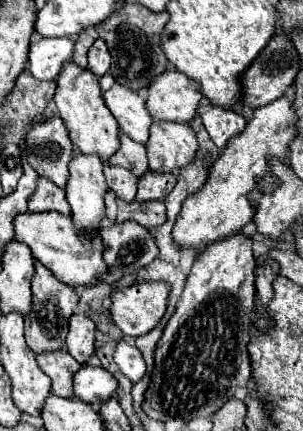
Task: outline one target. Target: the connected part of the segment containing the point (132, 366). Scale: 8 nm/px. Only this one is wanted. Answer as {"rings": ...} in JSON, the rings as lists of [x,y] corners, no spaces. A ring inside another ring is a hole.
{"rings":[[[120,341],[114,353],[114,361],[120,367],[120,371],[132,381],[138,383],[144,375],[146,375],[146,363],[142,359],[142,353],[138,351],[138,347],[128,345],[126,341]]]}

